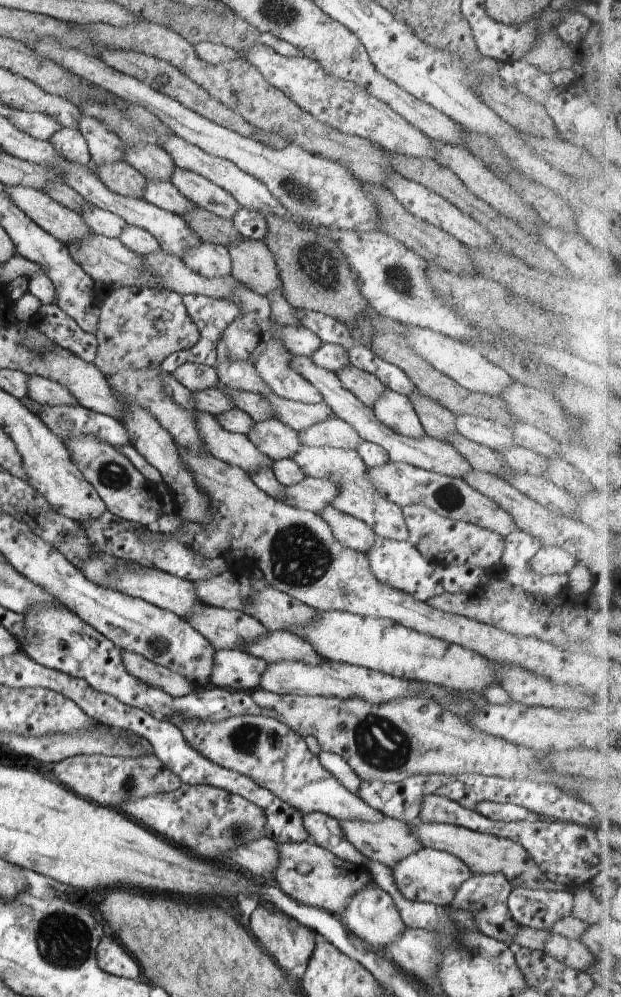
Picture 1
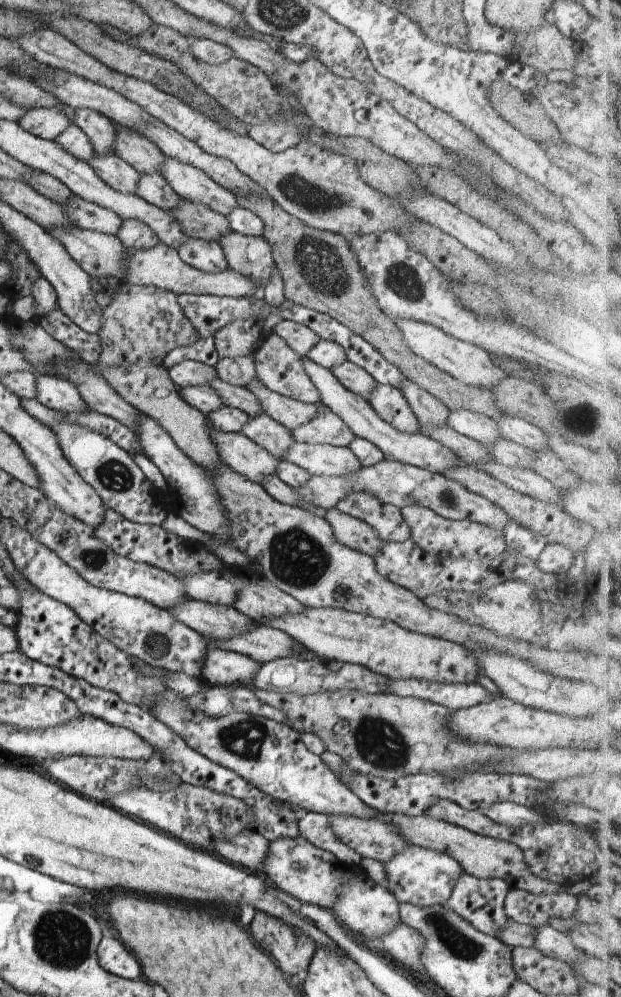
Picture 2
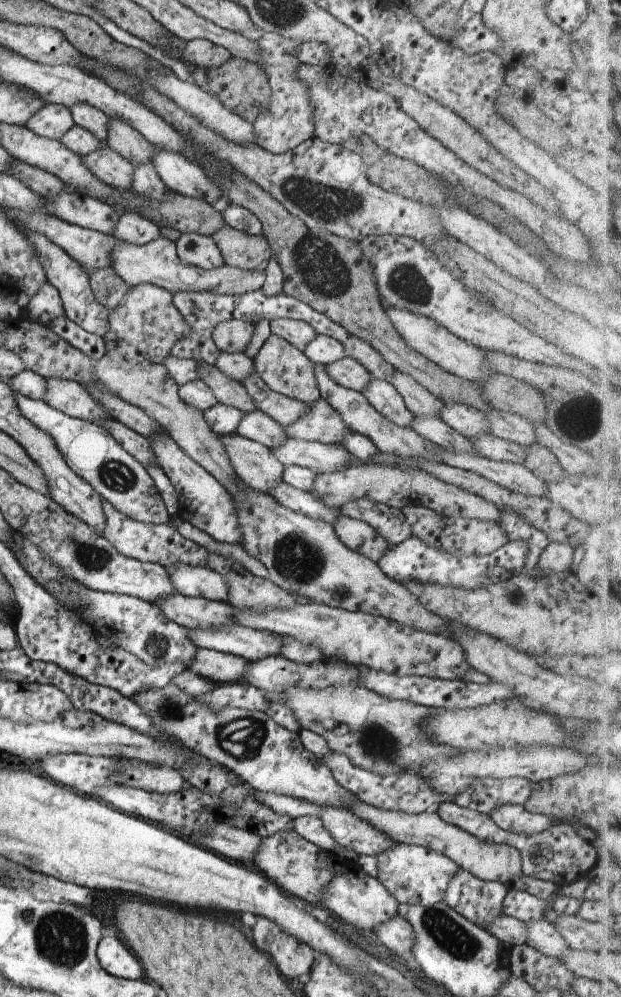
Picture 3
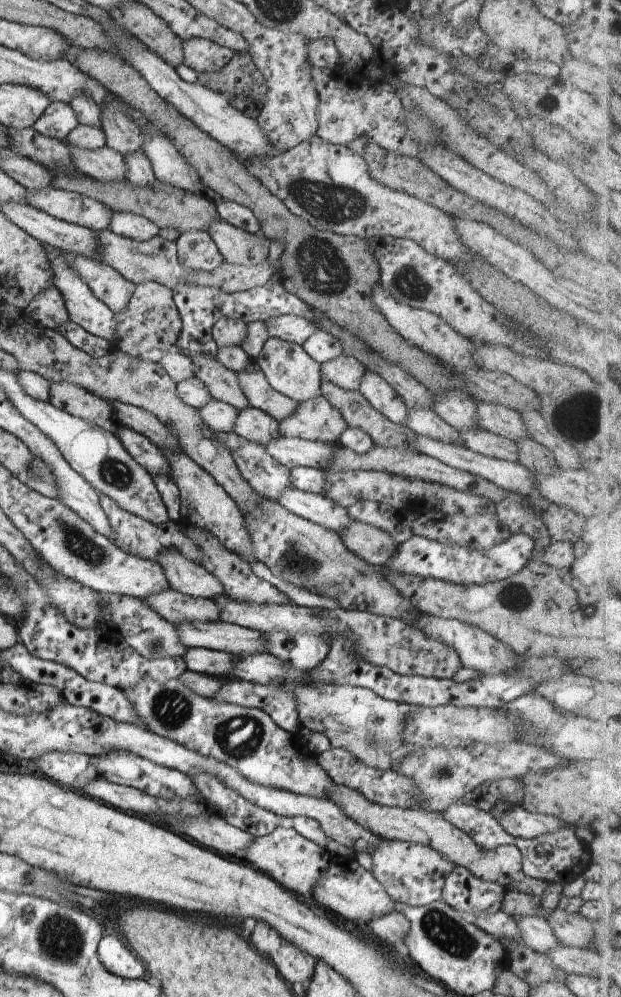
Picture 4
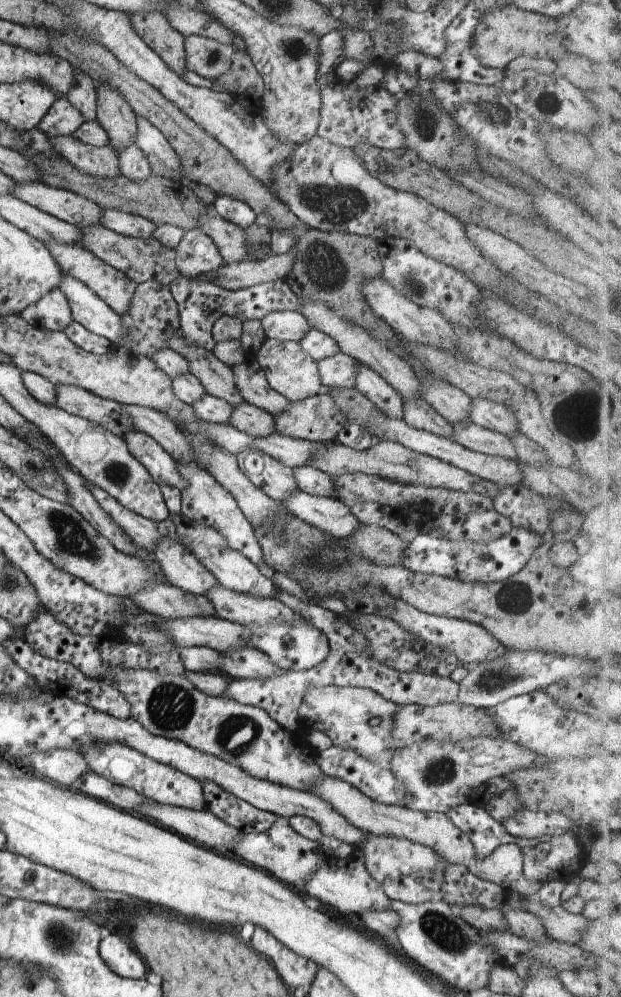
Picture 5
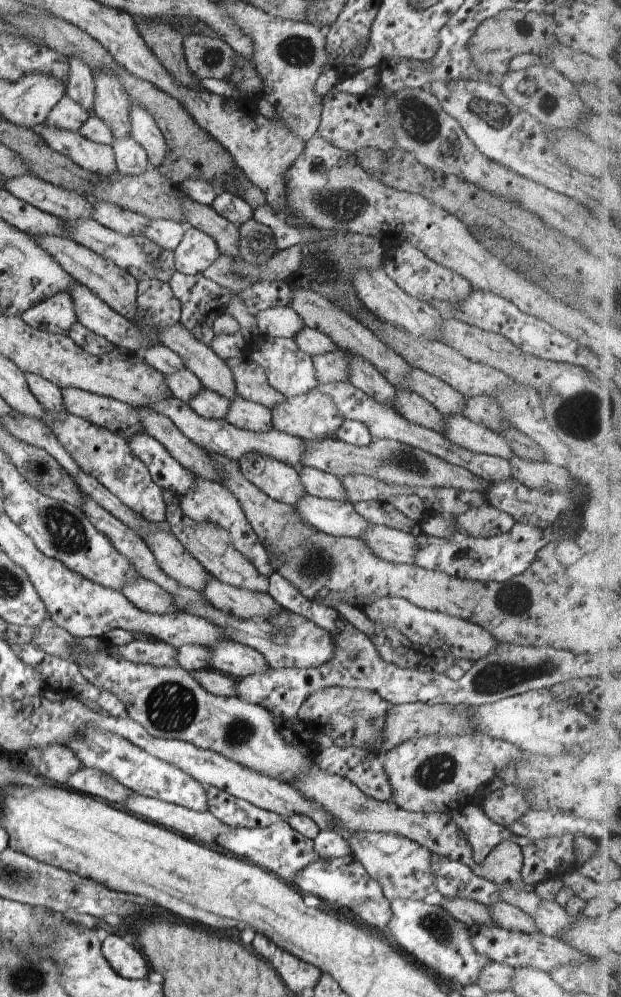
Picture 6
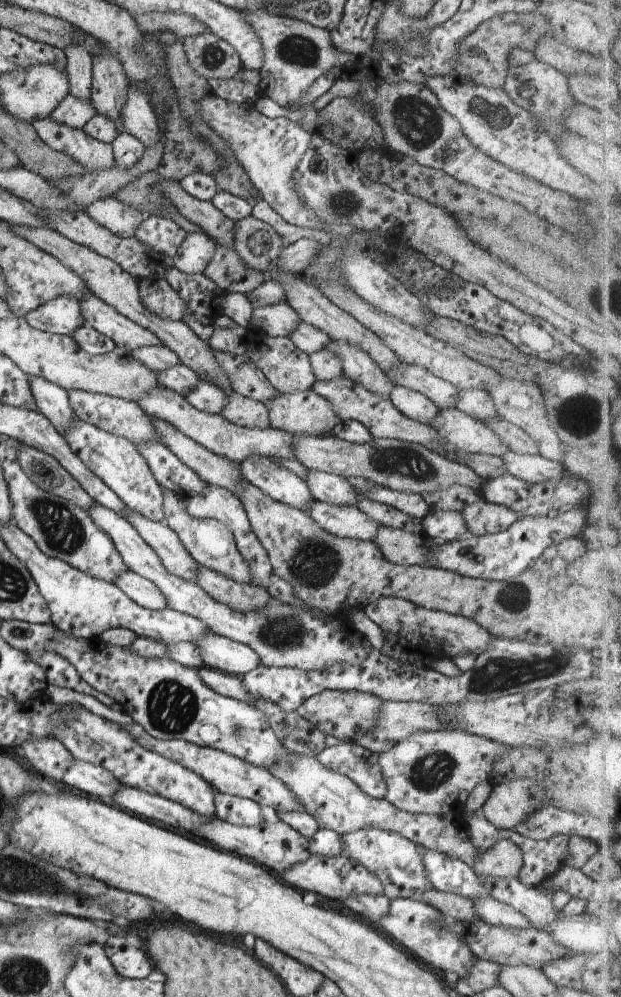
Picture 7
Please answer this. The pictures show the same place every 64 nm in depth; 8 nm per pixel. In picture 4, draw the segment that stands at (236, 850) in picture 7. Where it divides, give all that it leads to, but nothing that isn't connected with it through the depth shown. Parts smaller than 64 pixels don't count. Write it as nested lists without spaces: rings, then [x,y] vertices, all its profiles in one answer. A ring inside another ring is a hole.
[[[277,827],[271,834],[256,837],[253,843],[245,850],[244,861],[253,864],[253,867],[268,874],[282,887],[290,890],[303,900],[313,897],[311,890],[323,875],[330,864],[334,863],[334,856],[306,838],[303,838],[294,828]]]

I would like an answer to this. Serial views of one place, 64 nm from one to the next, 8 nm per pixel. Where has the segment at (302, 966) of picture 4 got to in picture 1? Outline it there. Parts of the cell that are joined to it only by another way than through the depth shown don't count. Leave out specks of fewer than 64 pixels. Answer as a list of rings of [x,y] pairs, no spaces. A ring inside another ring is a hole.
[[[261,904],[254,910],[248,926],[250,926],[252,936],[260,942],[260,946],[266,952],[270,952],[276,958],[282,970],[292,970],[298,964],[307,964],[319,938],[312,928],[300,924],[298,920],[288,916],[282,910],[268,910]]]

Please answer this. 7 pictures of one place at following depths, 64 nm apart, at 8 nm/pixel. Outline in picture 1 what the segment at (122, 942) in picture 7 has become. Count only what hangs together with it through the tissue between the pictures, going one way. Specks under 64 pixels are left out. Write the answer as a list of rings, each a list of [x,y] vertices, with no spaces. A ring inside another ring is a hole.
[[[103,935],[96,958],[98,966],[108,974],[130,980],[136,980],[140,976],[139,962],[114,936]]]

